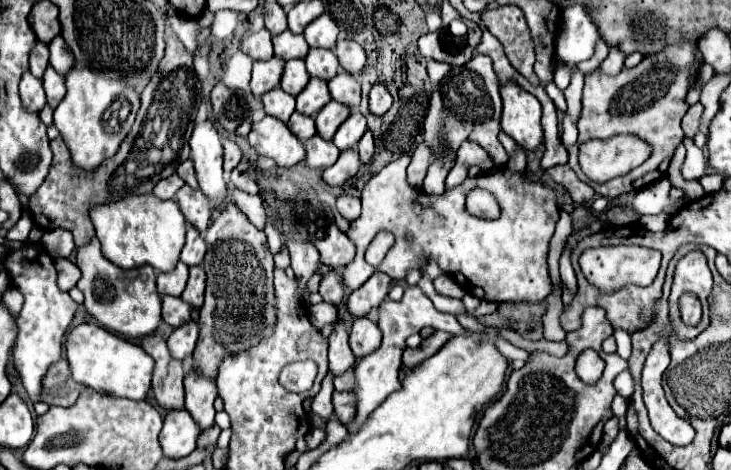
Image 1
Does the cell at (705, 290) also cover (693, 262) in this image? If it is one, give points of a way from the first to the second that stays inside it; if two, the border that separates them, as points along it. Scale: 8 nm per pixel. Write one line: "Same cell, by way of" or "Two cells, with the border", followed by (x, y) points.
Same cell, by way of (704, 275)

